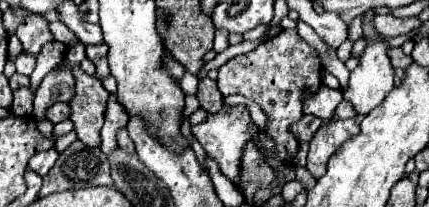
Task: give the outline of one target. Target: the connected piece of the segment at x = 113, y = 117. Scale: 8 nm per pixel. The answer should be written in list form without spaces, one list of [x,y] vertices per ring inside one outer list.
[[[110,94],[110,104],[108,104],[108,110],[106,110],[106,122],[104,122],[104,128],[102,128],[102,146],[100,150],[110,156],[114,152],[114,148],[118,148],[118,140],[116,140],[116,134],[118,130],[126,128],[128,124],[128,112],[122,104],[118,104],[116,96]]]

